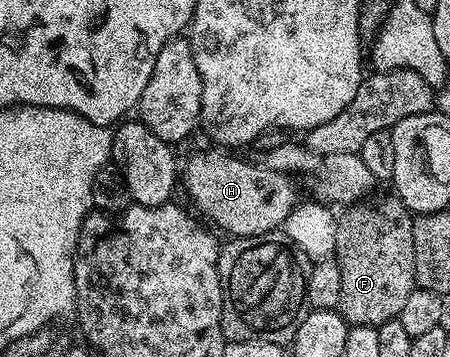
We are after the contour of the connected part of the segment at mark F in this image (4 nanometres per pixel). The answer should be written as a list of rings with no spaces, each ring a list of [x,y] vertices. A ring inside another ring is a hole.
[[[389,193],[385,199],[376,199],[373,203],[369,201],[357,201],[347,208],[348,211],[343,216],[342,214],[336,221],[336,250],[334,258],[336,264],[342,269],[342,297],[340,298],[340,306],[338,308],[341,315],[344,316],[345,321],[354,327],[358,325],[370,325],[371,327],[380,328],[382,324],[391,319],[399,319],[402,309],[406,306],[406,301],[410,297],[410,293],[415,291],[416,274],[414,273],[414,229],[412,228],[412,220],[414,218],[413,212],[409,211],[404,206],[403,201],[395,194]]]

